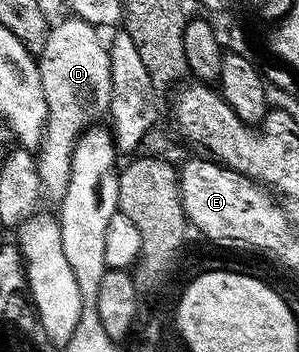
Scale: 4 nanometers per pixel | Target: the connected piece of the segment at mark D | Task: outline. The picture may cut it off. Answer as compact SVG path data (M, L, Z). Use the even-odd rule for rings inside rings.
M75 16L56 23L49 29L46 44L40 50L37 66L42 82L43 96L46 98L47 126L44 138L38 148L39 178L45 197L59 202L64 198L69 186L72 149L83 131L95 125L111 109L113 98L113 76L110 72L110 60L107 45L102 44L97 27Z

